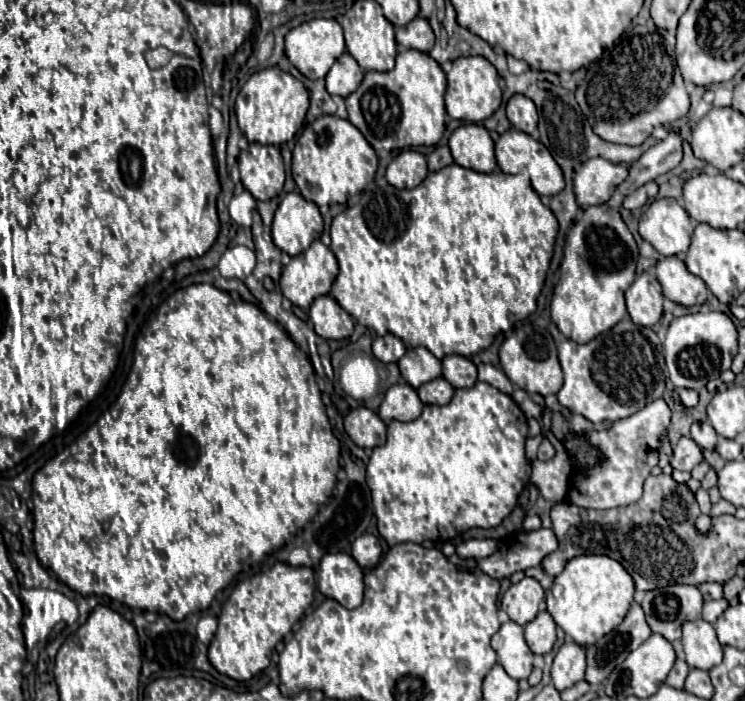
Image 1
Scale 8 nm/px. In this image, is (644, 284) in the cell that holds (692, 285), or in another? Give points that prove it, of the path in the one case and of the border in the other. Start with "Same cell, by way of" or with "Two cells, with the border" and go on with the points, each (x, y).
Two cells, with the border (653, 273), (655, 277), (658, 279), (658, 282), (660, 282), (660, 286), (662, 286), (662, 292), (665, 296), (665, 299)

